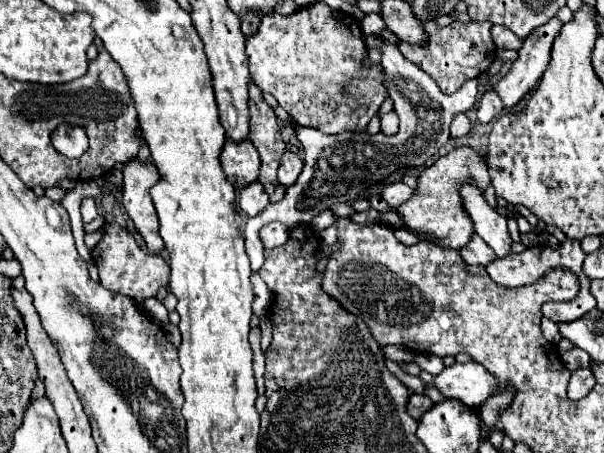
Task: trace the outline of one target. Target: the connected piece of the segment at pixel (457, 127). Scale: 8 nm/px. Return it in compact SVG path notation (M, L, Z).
M463 113L457 119L453 119L453 123L451 123L451 137L463 137L469 131L471 131L471 123L469 123L469 119Z

